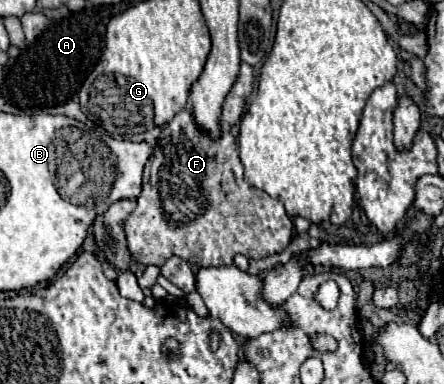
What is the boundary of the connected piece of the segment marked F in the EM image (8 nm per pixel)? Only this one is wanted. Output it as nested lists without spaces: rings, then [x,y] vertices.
[[[184,108],[164,126],[160,142],[154,148],[152,158],[144,168],[144,188],[138,198],[136,210],[124,222],[124,234],[128,250],[134,262],[144,266],[162,266],[172,254],[184,258],[192,266],[230,266],[236,254],[244,254],[252,260],[282,252],[292,238],[292,220],[280,200],[270,198],[266,192],[250,186],[242,174],[242,162],[232,134],[222,132],[220,140],[198,132],[190,110]]]

